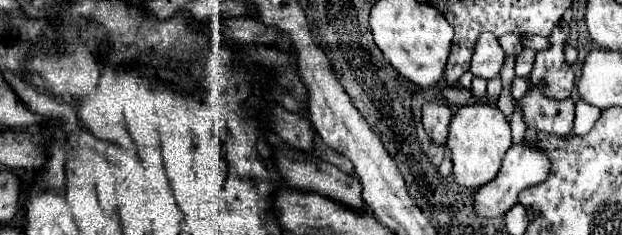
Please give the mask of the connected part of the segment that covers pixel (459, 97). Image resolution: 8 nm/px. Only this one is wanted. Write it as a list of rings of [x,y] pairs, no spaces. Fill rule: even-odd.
[[[443,89],[443,95],[449,105],[465,105],[471,101],[471,93],[465,89]]]

